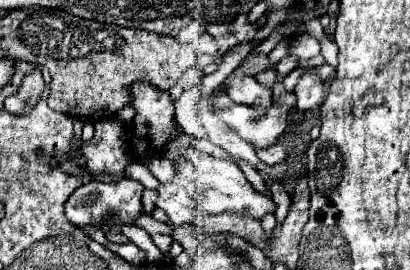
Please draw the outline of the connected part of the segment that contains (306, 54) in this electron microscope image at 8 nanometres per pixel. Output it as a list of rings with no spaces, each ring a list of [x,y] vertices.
[[[308,33],[294,39],[292,45],[290,45],[290,55],[296,55],[300,59],[310,59],[310,57],[314,57],[318,53],[320,53],[320,43],[314,37],[310,37]]]

